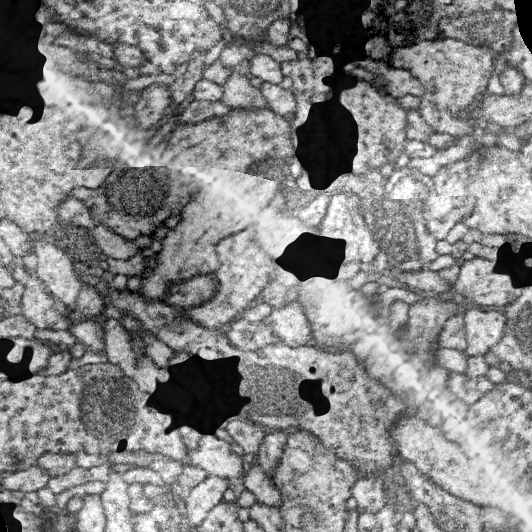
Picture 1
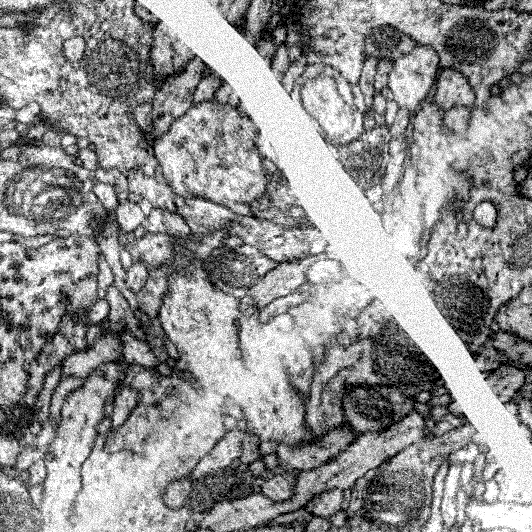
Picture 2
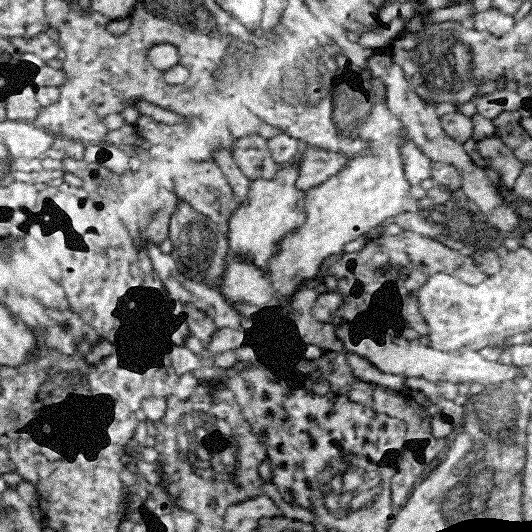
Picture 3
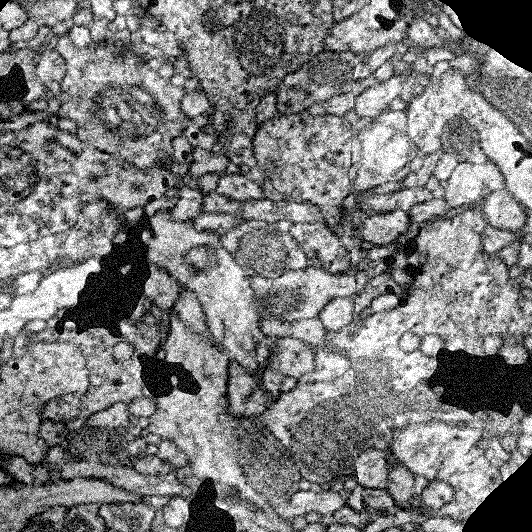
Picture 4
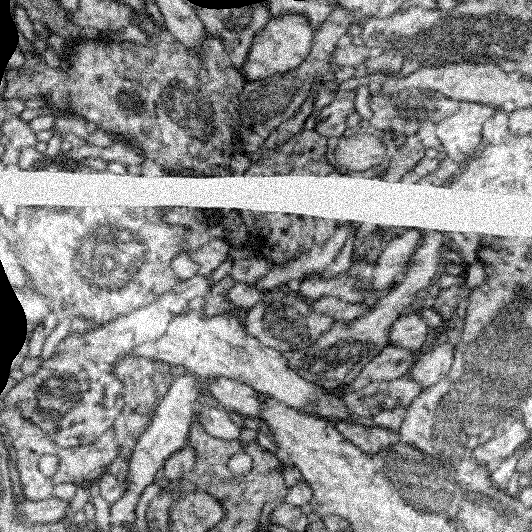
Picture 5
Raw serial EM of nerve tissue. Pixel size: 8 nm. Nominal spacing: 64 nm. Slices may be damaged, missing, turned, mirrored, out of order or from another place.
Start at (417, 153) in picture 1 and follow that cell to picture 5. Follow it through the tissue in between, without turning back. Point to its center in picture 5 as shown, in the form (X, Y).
(332, 123)

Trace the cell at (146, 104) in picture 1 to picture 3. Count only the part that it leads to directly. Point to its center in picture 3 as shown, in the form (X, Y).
(325, 308)

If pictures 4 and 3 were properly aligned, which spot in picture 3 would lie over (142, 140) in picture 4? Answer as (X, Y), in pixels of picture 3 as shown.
(214, 412)

